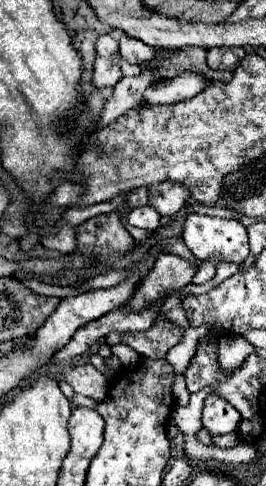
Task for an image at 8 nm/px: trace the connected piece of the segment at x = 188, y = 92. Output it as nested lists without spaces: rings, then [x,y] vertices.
[[[183,71],[175,79],[157,81],[151,87],[147,87],[145,101],[149,105],[169,105],[169,103],[177,103],[177,101],[189,99],[189,97],[195,97],[197,93],[201,93],[207,87],[207,81],[209,79],[205,75],[201,75],[201,73]]]

